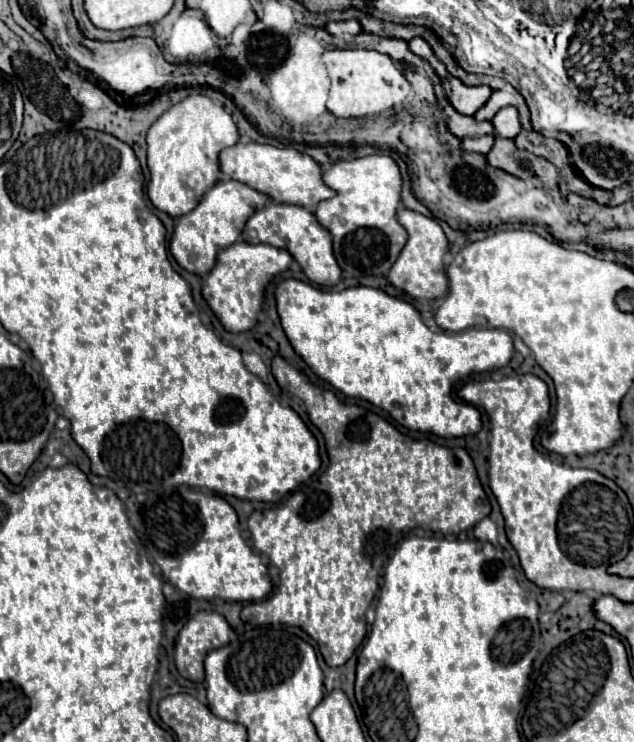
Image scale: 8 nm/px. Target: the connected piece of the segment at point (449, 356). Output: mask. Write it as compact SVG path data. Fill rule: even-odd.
M289 278L277 286L275 300L289 344L321 380L327 380L333 388L349 398L361 398L375 404L409 430L429 432L439 438L459 438L481 430L479 410L453 398L459 376L503 368L513 356L513 340L505 330L469 328L463 332L435 334L421 322L415 306L369 286L325 292L307 282Z

